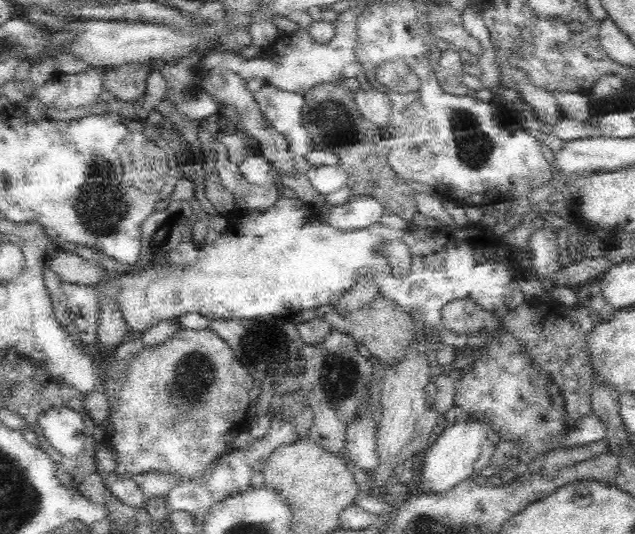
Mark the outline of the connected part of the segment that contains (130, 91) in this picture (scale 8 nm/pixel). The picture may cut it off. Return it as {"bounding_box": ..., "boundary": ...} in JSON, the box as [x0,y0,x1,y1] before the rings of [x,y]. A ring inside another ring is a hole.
{"bounding_box":[102,62,151,102],"boundary":[[[132,62],[118,68],[102,68],[102,88],[114,94],[117,99],[138,102],[146,96],[147,78],[151,67],[141,62]]]}

